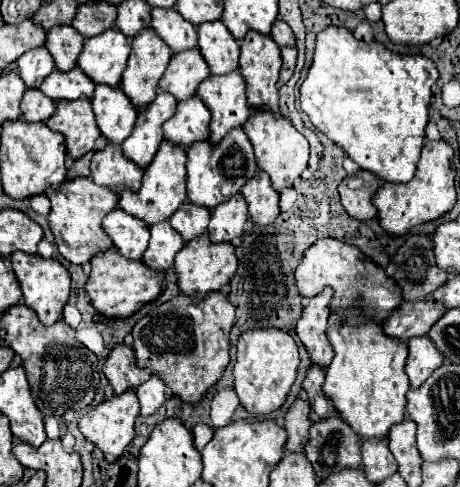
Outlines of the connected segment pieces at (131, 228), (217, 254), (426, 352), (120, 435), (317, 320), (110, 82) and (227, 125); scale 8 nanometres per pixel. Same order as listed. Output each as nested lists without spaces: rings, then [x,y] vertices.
[[[113,210],[101,222],[117,252],[129,260],[141,260],[149,242],[149,228],[123,210]]]
[[[207,234],[187,242],[183,250],[175,256],[175,272],[177,272],[177,284],[179,290],[187,296],[207,296],[209,292],[219,290],[223,284],[231,282],[237,270],[237,256],[229,242],[223,244],[211,244]]]
[[[427,336],[413,338],[407,342],[407,346],[409,346],[409,358],[405,364],[405,372],[409,376],[411,388],[417,388],[433,374],[433,370],[437,370],[443,364],[443,358]]]
[[[129,390],[121,396],[113,396],[111,400],[105,400],[99,406],[95,406],[85,418],[79,420],[79,430],[95,448],[99,448],[103,452],[107,462],[115,462],[119,456],[123,456],[125,448],[135,438],[137,416],[139,416],[139,400],[137,400],[135,392]]]
[[[325,288],[315,298],[309,300],[309,306],[303,310],[301,320],[297,322],[297,336],[309,352],[311,364],[327,368],[333,360],[333,348],[327,340],[327,318],[329,318],[329,302],[333,290]]]
[[[109,28],[103,34],[85,40],[83,52],[79,54],[79,68],[95,82],[107,86],[119,86],[131,42],[117,28]]]
[[[233,70],[225,76],[209,76],[199,86],[199,98],[211,112],[211,140],[215,146],[233,128],[241,128],[249,118],[243,76]]]

